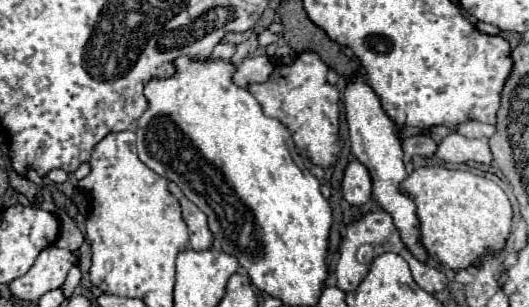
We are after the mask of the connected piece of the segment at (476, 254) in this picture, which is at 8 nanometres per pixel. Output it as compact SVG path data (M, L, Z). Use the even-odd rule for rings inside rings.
M421 167L401 183L401 189L417 205L421 241L429 257L439 261L443 267L461 271L475 261L481 261L485 255L497 253L505 247L513 211L507 195L495 181L461 169Z

